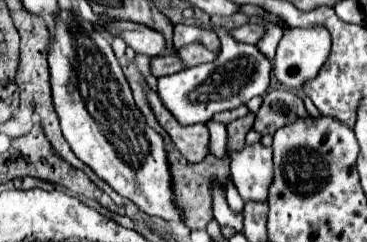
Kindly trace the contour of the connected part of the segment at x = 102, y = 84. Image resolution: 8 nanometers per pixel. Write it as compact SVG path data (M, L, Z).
M60 17L54 21L54 43L50 47L50 83L54 107L60 117L62 135L70 143L78 159L82 159L100 179L104 179L118 195L134 201L144 213L156 215L162 219L182 221L172 207L172 191L168 187L168 161L162 137L148 125L142 111L136 107L132 89L124 77L124 71L114 57L110 41L80 17L72 17L70 23L64 23Z

